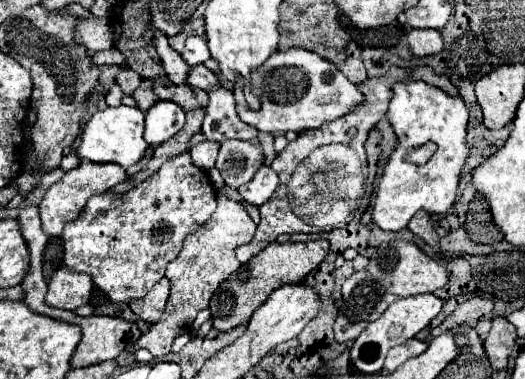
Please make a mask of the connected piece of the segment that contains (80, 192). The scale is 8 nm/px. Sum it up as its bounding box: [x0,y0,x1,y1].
[40,162,128,236]

